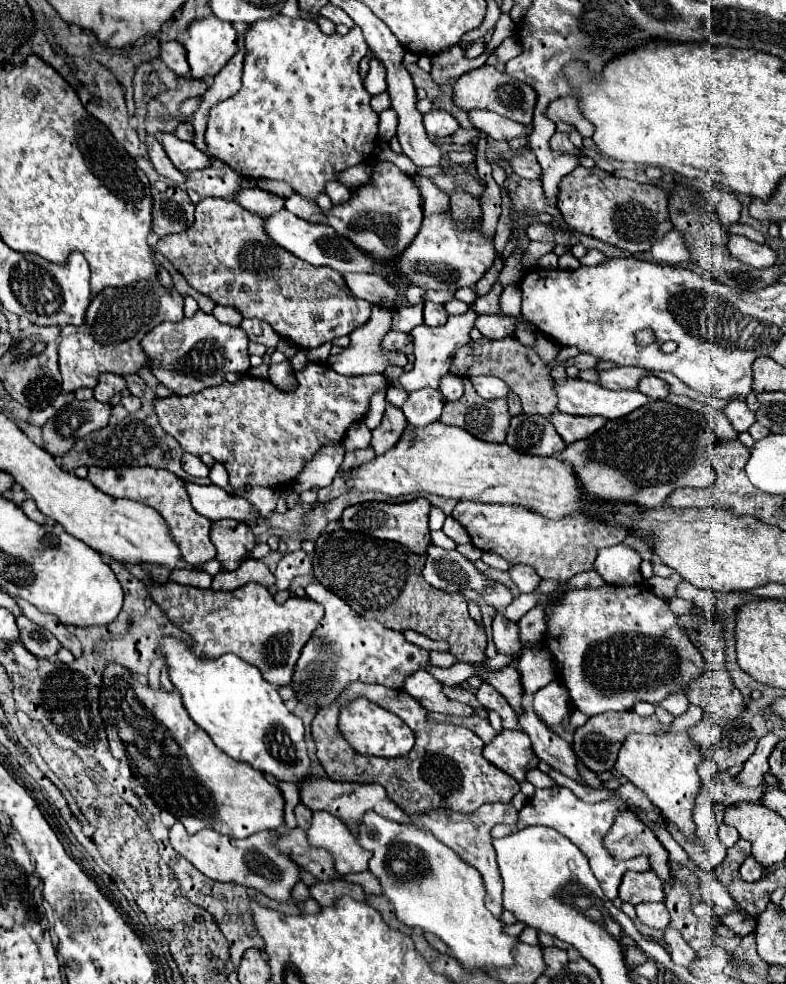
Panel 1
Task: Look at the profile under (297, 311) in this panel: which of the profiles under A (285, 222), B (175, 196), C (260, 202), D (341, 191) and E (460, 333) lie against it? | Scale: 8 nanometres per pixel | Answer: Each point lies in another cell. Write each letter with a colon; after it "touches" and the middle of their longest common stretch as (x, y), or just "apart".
A: touches (297, 255)
B: touches (185, 229)
C: touches (247, 209)
D: apart
E: apart

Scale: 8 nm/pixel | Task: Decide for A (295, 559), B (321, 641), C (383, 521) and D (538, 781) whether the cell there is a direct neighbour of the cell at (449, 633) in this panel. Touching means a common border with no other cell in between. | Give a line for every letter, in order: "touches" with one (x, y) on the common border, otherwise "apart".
A: touches (311, 565)
B: touches (354, 608)
C: touches (384, 539)
D: apart

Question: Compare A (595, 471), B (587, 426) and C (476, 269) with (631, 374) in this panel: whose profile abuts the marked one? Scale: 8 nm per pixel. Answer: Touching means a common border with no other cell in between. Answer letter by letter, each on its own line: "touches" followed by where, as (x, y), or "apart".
A: apart
B: apart
C: apart

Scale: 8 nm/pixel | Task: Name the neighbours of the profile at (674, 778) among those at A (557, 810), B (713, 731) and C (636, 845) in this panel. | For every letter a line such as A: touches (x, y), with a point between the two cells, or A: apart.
A: touches (644, 793)
B: touches (691, 737)
C: apart

